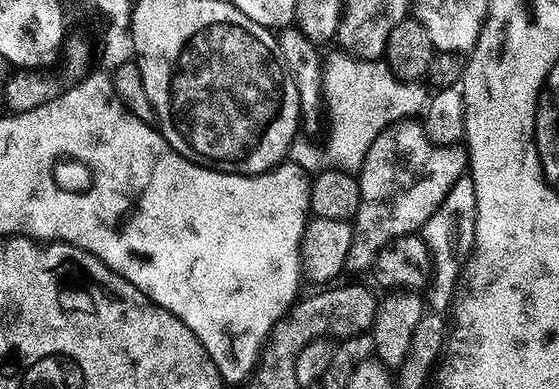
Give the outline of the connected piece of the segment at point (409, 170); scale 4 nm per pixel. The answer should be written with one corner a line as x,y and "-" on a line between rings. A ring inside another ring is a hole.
404,121
386,127
369,145
369,153
365,153
363,166
357,172
361,189
361,205
357,209
351,223
353,241
349,245
349,253
345,253
345,268
350,271
367,271
379,262
379,254
385,245
389,245
397,237
416,234
439,208
449,189
469,167
469,156
462,146
439,146
427,139
423,132
423,124
419,121

